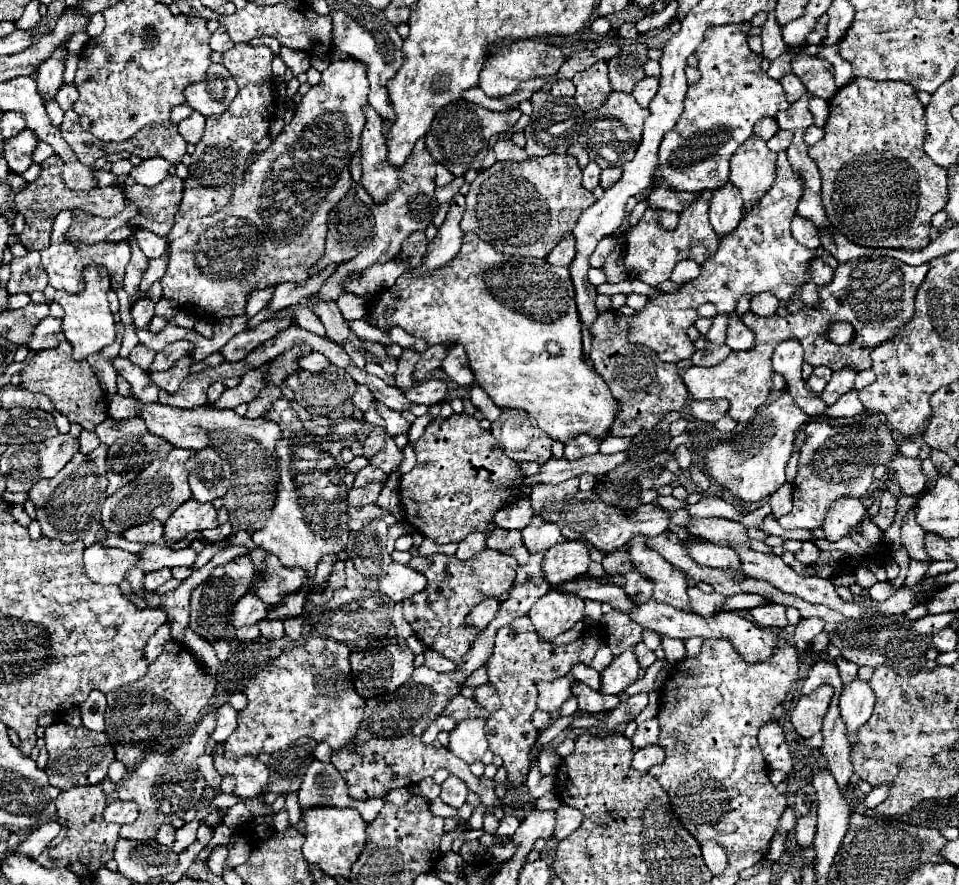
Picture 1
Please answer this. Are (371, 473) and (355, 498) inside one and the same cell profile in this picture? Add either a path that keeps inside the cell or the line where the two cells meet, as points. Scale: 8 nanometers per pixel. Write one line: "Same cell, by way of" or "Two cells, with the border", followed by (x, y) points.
Two cells, with the border (354, 487), (364, 487), (365, 485), (368, 485), (371, 481), (385, 481)

